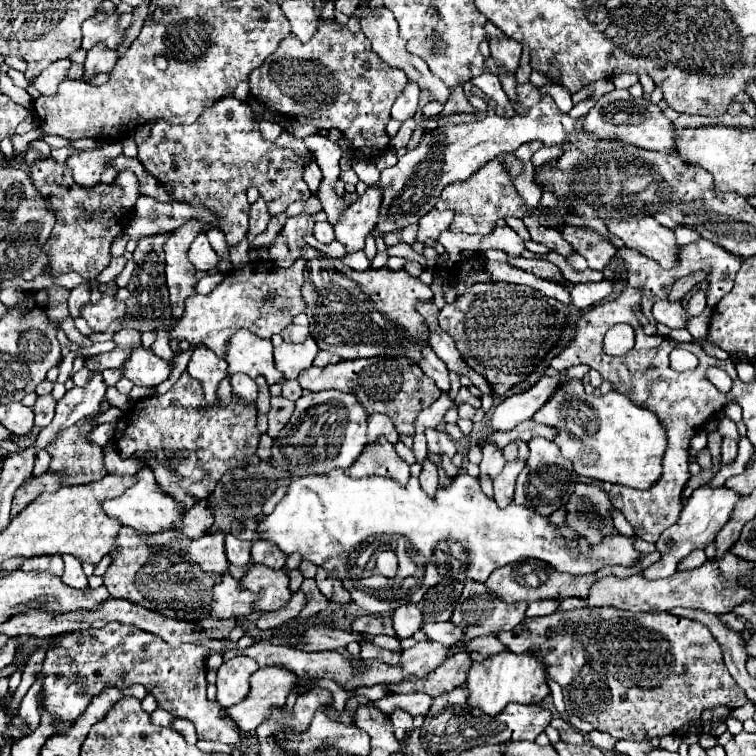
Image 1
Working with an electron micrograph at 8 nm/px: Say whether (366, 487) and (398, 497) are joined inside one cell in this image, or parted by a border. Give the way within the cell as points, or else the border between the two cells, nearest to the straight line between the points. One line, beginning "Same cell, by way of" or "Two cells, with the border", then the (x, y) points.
Same cell, by way of (383, 492)

